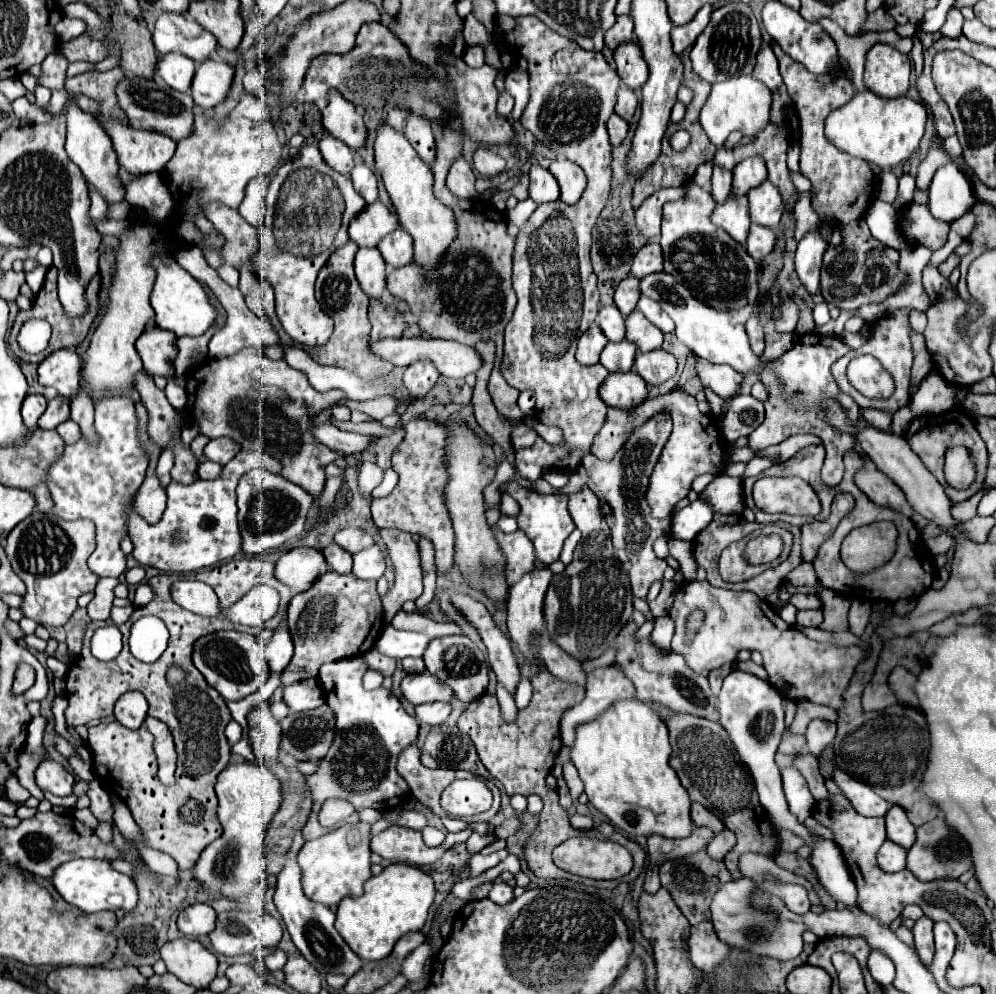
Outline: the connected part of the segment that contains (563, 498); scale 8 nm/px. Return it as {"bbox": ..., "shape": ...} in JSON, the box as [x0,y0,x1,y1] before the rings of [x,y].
{"bbox":[500,481,576,565],"shape":[[[510,481],[510,483],[504,483],[500,485],[500,493],[508,493],[512,495],[518,503],[520,503],[520,515],[518,515],[518,527],[532,539],[534,547],[536,547],[536,555],[538,559],[544,563],[544,565],[550,565],[554,563],[558,557],[560,557],[560,551],[562,551],[562,545],[566,541],[566,537],[576,529],[570,513],[568,513],[568,495],[562,495],[562,493],[554,493],[554,495],[540,495],[540,493],[534,493],[530,489],[524,489],[520,487],[518,483]]]}

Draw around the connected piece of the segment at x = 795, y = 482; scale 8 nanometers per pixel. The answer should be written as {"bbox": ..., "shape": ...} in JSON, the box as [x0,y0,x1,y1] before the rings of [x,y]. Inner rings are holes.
{"bbox":[754,477,820,515],"shape":[[[762,477],[754,483],[754,503],[764,513],[818,515],[820,499],[800,477]]]}

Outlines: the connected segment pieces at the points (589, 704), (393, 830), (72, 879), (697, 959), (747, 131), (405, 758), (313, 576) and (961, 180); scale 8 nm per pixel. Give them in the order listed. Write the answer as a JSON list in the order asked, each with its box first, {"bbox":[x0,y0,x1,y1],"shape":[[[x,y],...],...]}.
[{"bbox":[560,665,634,747],"shape":[[[616,665],[598,667],[588,675],[586,685],[586,697],[576,707],[568,709],[560,721],[560,733],[566,747],[572,747],[576,737],[576,727],[580,723],[588,723],[590,719],[600,717],[612,703],[620,699],[632,699],[634,697],[634,685],[630,679],[626,679],[624,671]]]},{"bbox":[370,823,492,865],"shape":[[[470,823],[464,831],[460,833],[448,833],[446,841],[432,849],[426,847],[422,841],[420,831],[412,831],[406,827],[388,827],[376,837],[372,837],[370,849],[372,853],[378,853],[382,859],[388,859],[392,863],[408,863],[408,865],[430,865],[436,863],[452,845],[456,843],[466,843],[470,833],[490,833],[492,827],[490,823]]]},{"bbox":[50,859,138,913],"shape":[[[76,859],[76,861],[62,863],[50,881],[68,903],[80,907],[86,913],[96,913],[96,911],[106,911],[106,909],[132,911],[138,901],[138,891],[136,891],[134,881],[128,875],[112,869],[106,861],[100,861],[100,859]]]},{"bbox":[688,921,730,973],"shape":[[[702,921],[700,925],[692,927],[688,945],[692,963],[704,973],[710,973],[720,967],[730,953],[730,947],[718,939],[710,921]]]},{"bbox":[700,77,772,147],"shape":[[[732,77],[724,83],[712,85],[712,93],[702,107],[700,123],[708,137],[714,141],[716,147],[722,147],[726,137],[732,131],[740,131],[744,137],[756,137],[770,123],[770,109],[772,109],[772,93],[754,77]]]},{"bbox":[398,743,474,817],"shape":[[[412,743],[408,749],[402,751],[398,759],[398,773],[406,779],[410,785],[412,795],[428,807],[438,817],[444,817],[444,811],[440,809],[440,795],[442,791],[454,781],[454,779],[470,779],[474,773],[468,771],[456,771],[456,769],[428,769],[420,763],[420,751]]]},{"bbox":[274,547,326,593],"shape":[[[296,547],[278,559],[274,575],[294,593],[302,593],[312,587],[312,583],[326,571],[326,559],[318,549]]]},{"bbox":[928,163,976,223],"shape":[[[948,163],[940,167],[930,183],[928,209],[938,221],[952,223],[960,219],[976,203],[974,187],[970,177],[960,165]]]}]

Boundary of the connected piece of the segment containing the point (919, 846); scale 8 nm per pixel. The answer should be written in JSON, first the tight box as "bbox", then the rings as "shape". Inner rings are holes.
{"bbox":[908,815,972,881],"shape":[[[938,815],[930,823],[924,823],[916,829],[916,843],[908,849],[908,871],[916,875],[920,881],[936,881],[936,879],[958,879],[964,871],[972,869],[970,861],[970,849],[968,843],[948,825],[944,823],[944,817]]]}

